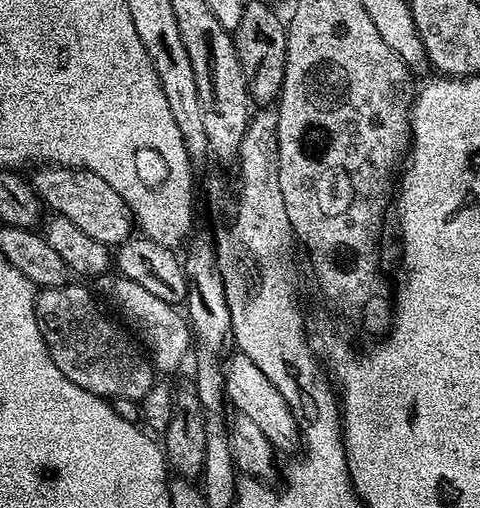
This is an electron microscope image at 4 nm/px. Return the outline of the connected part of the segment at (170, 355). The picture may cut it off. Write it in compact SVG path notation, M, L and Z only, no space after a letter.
M121 275L97 278L96 293L115 314L122 313L121 324L136 334L151 365L159 374L170 373L181 367L186 352L189 349L191 352L192 349L192 332L187 318L175 306L164 303L164 299L156 299L156 295L151 295L145 287L140 287L140 283L132 283L132 279Z

